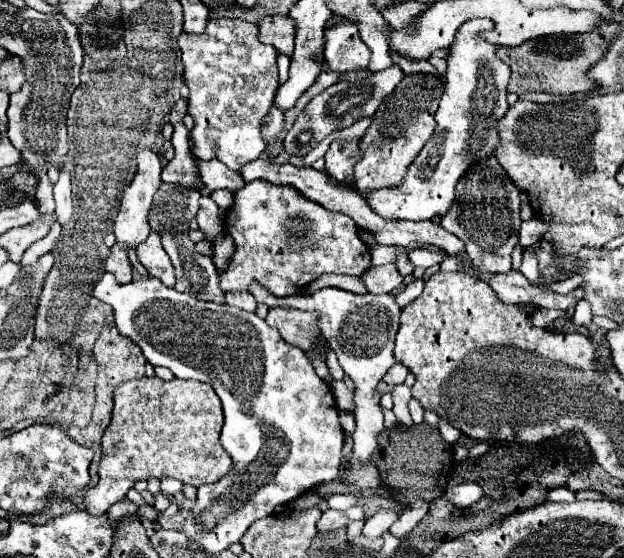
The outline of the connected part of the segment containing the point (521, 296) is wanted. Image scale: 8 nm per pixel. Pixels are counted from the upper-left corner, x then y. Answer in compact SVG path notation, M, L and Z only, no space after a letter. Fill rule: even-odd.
M510 271L504 277L488 277L486 281L500 295L500 301L506 301L512 305L532 305L536 309L568 311L584 296L582 287L566 295L558 295L550 289L528 283L528 279L522 273L514 273L514 271Z

